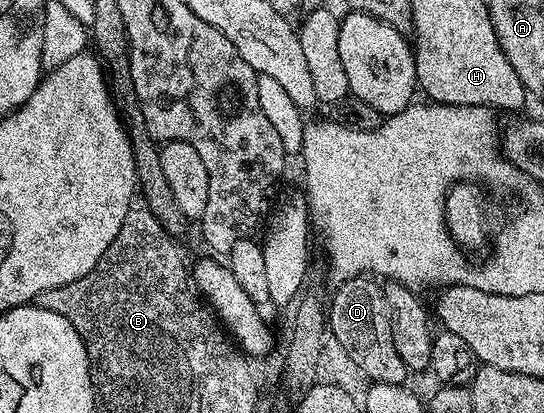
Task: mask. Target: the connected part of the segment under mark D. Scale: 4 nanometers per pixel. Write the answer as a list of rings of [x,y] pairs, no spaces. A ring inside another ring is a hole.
[[[361,275],[351,277],[350,280],[343,282],[340,289],[332,297],[332,307],[330,303],[330,333],[342,348],[348,352],[348,357],[365,373],[372,377],[373,382],[383,383],[385,385],[404,385],[407,377],[410,376],[410,370],[402,355],[398,355],[398,347],[394,345],[394,335],[392,334],[392,310],[388,308],[388,300],[384,297],[383,288],[373,280],[371,276]]]

